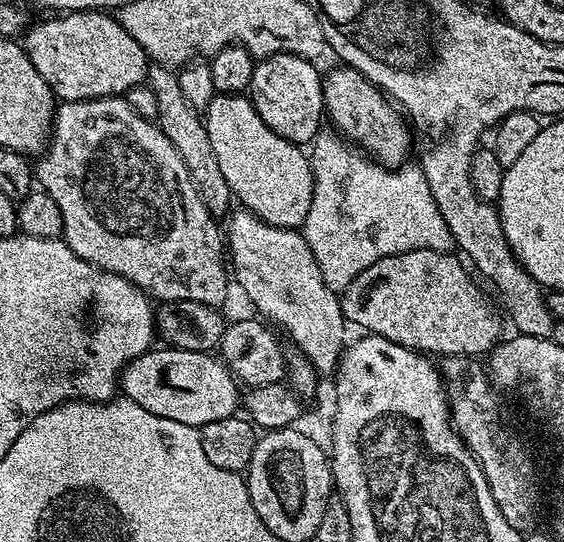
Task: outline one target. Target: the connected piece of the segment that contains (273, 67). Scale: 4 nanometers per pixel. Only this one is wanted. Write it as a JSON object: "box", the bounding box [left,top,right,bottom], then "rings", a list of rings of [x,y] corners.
{"box":[247,53,326,145],"rings":[[[291,53],[269,55],[253,64],[247,95],[255,105],[255,113],[263,117],[267,129],[298,145],[312,144],[322,130],[321,119],[323,123],[326,118],[323,75],[320,70],[317,72],[317,66],[314,60]]]}

